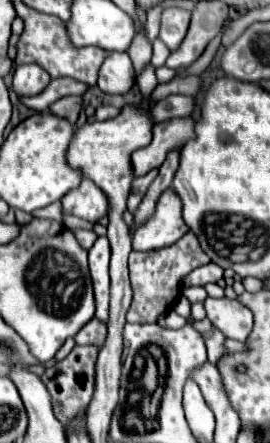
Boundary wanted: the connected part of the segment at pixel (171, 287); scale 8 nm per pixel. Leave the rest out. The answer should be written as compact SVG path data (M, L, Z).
M187 232L181 240L171 246L157 248L151 252L131 252L129 254L129 274L133 286L133 302L127 312L127 322L157 322L157 318L171 310L173 302L181 294L181 278L191 270L209 264L209 256L201 250L197 236Z

